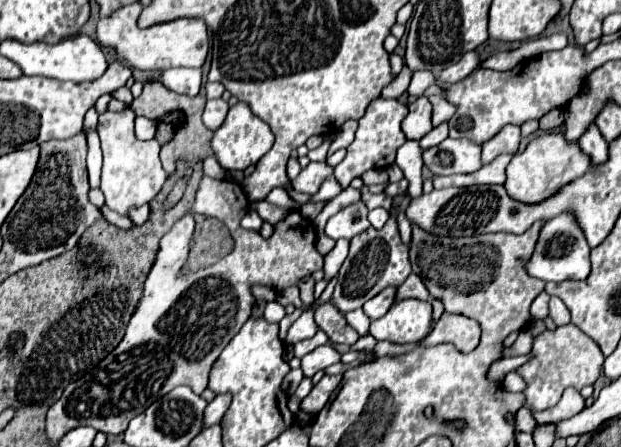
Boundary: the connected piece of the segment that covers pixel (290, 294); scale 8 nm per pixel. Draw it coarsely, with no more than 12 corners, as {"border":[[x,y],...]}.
{"border":[[297,287],[281,291],[277,301],[281,305],[293,303],[295,307],[307,307],[299,299]]}

